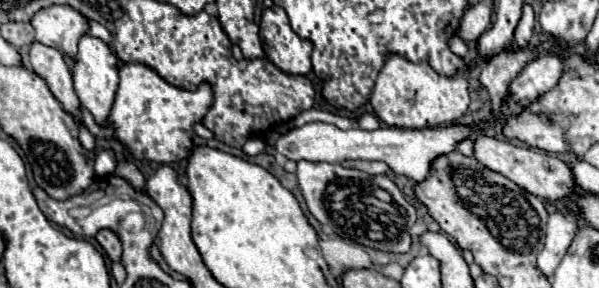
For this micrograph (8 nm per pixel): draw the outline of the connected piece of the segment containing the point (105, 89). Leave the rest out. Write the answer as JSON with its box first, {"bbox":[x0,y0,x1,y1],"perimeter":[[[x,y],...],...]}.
{"bbox":[72,34,118,126],"perimeter":[[[84,34],[78,44],[78,56],[76,56],[76,64],[72,70],[72,78],[74,78],[74,88],[80,98],[80,104],[92,112],[96,124],[108,126],[110,108],[114,104],[114,96],[116,96],[116,88],[118,88],[118,58],[116,58],[116,54],[102,40],[98,40],[90,34]]]}

